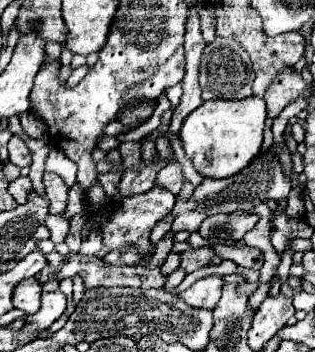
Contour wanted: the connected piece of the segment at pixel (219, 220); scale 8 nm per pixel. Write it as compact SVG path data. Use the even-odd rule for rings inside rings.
M231 212L231 214L217 214L205 220L201 224L199 234L205 236L211 244L227 244L235 246L243 236L257 224L259 216L257 214L247 214L247 212Z

